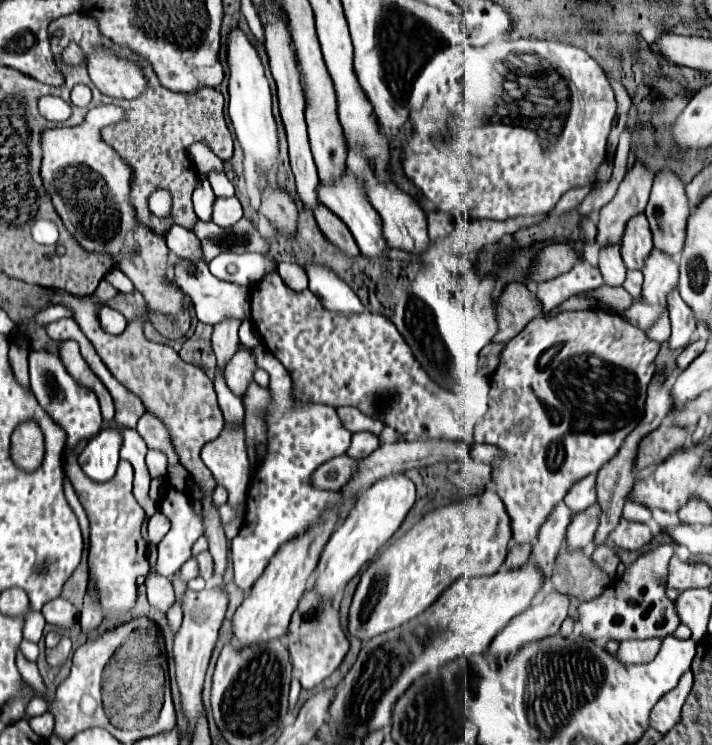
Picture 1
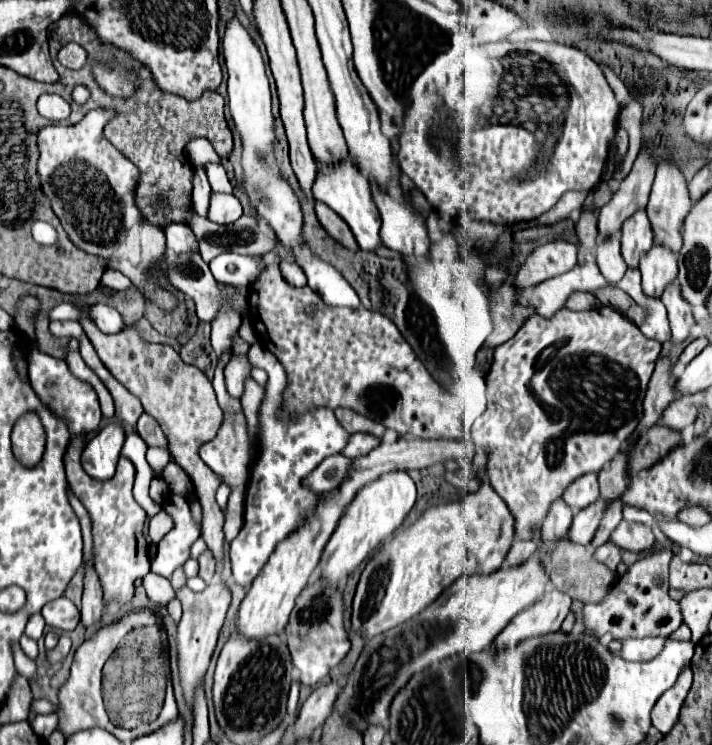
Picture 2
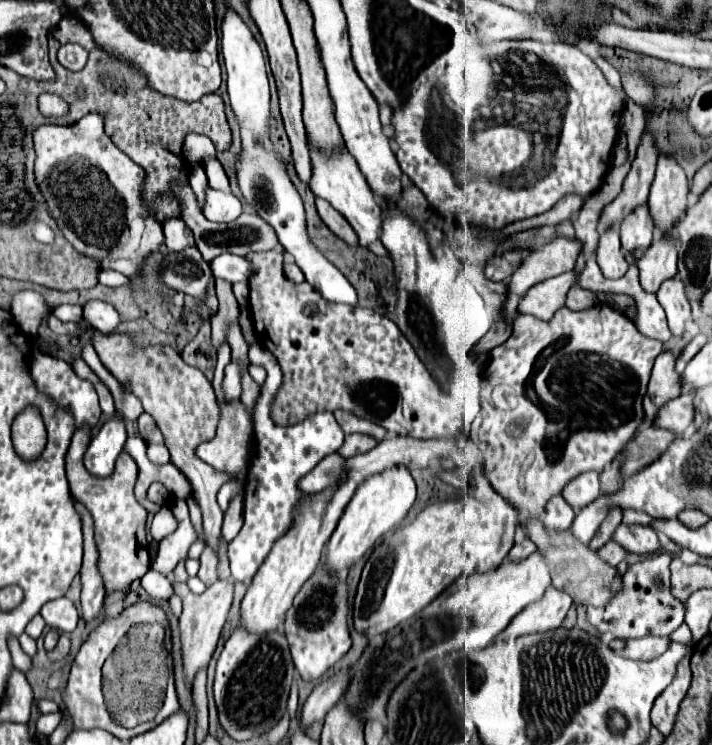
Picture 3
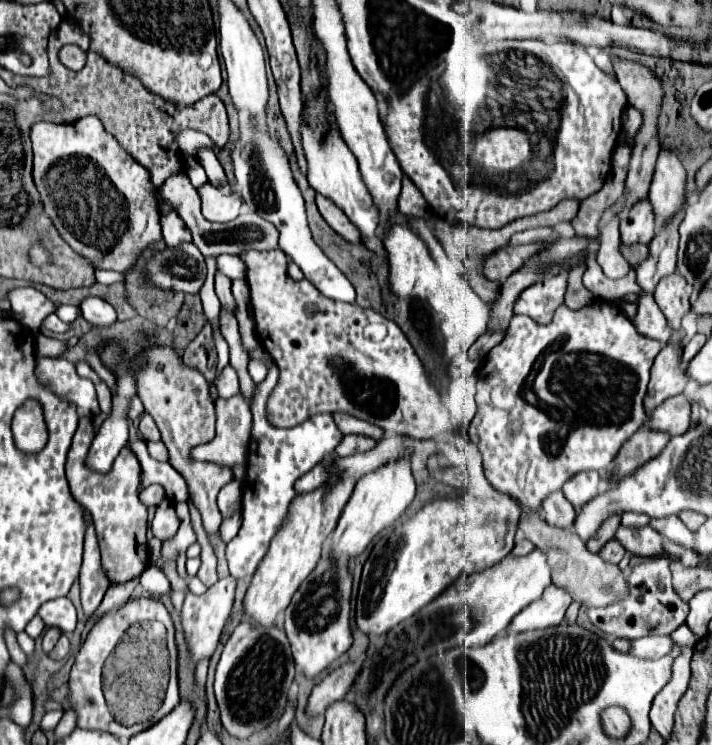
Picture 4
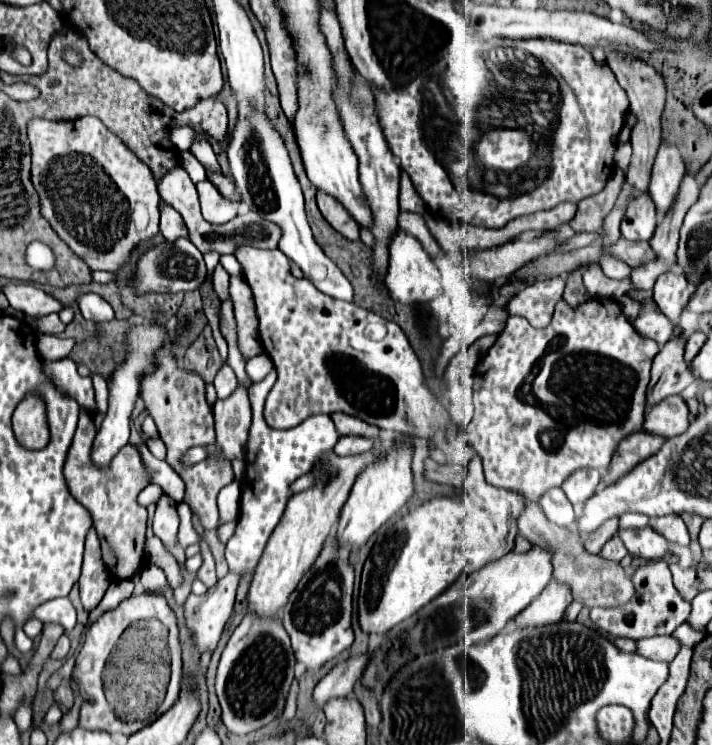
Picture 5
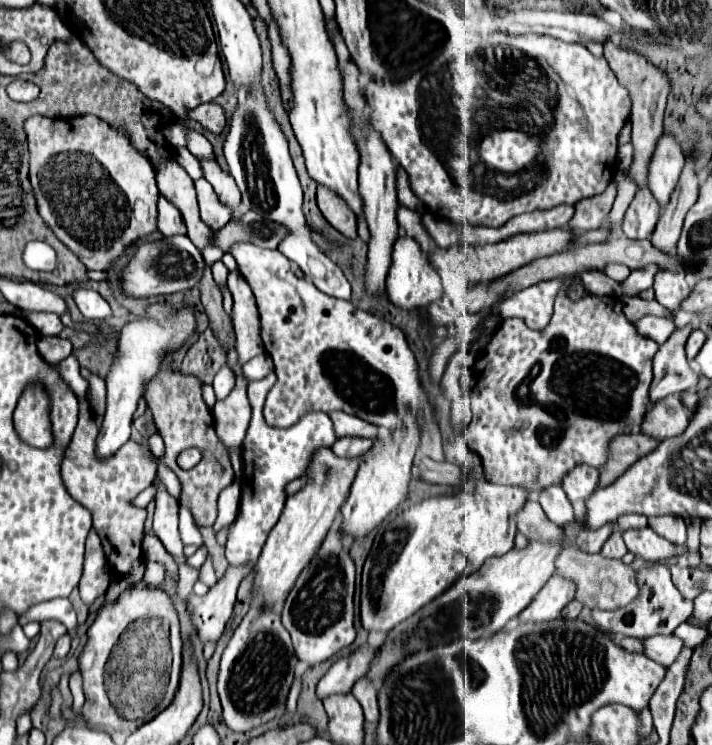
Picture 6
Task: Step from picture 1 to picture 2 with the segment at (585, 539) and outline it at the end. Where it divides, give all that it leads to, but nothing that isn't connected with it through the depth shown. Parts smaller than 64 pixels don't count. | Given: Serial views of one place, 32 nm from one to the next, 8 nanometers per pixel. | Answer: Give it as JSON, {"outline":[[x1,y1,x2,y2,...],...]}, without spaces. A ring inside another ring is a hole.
{"outline":[[596,500,588,508,576,512,574,522,572,522,570,530,568,530,570,540,574,540,576,544,588,546,590,540,592,540,592,536,594,536,594,532,598,530,598,524,600,524,602,516,604,516,604,508,606,508,604,500]]}

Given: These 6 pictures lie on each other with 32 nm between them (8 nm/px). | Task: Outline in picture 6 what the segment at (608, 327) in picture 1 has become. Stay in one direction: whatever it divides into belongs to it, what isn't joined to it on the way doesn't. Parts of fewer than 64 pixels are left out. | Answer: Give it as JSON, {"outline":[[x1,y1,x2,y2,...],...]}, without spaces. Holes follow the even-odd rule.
{"outline":[[568,276,568,278,562,278,562,288,556,296,556,304,554,304,554,316,550,320,550,324,544,328,544,330,530,330,528,326,524,326,524,322,516,320,516,318,510,318,510,320,504,320,492,334,486,350,480,354,480,358,476,360,474,364,474,370,476,370,476,384,472,388,472,422,464,434,466,438,466,444,482,458,482,466,486,470,486,478,494,484,508,484,508,486,524,486,528,488,530,492,530,498,536,498,544,488,552,486,552,484,558,484,572,468,574,464,580,464,580,462,586,462,586,464,592,464,594,468,600,468,606,460,606,452,608,452,608,440,612,440,612,436,616,436,618,432,636,432,640,430,640,424,642,424,642,418,646,414,646,408,650,404,650,384,652,384,652,358,658,350,658,344,646,336,640,336,636,326,632,322,626,320,622,308,622,300,616,298,616,296,596,296,596,294,590,294,588,290,584,292,582,298,568,298,568,288,572,284,580,282,578,276]]}

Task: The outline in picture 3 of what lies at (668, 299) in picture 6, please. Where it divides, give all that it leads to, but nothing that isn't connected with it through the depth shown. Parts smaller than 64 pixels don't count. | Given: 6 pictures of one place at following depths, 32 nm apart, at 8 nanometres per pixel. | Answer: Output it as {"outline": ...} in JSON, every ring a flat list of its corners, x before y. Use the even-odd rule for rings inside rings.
{"outline":[[678,276,664,280,656,292,656,298,666,312,672,334,682,336,684,322,690,318,690,302,686,296,684,282]]}

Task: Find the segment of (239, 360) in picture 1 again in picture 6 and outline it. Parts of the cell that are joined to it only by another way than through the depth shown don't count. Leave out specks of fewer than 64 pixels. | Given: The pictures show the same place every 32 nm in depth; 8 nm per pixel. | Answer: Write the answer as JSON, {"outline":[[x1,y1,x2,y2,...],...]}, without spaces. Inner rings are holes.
{"outline":[[224,366,224,368,216,374,216,378,214,378,214,382,212,382,212,386,214,386,214,394,216,394,216,400,226,398,228,392,232,390,232,384,234,384,234,374,232,374,232,370,230,370,228,366]]}

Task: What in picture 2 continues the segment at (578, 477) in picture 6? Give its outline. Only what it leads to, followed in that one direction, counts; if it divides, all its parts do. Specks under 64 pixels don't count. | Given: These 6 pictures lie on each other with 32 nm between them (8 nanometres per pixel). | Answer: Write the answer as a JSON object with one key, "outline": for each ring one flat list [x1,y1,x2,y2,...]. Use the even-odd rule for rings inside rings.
{"outline":[[590,472,586,476,580,476,578,480,574,480,566,490,564,490,564,502,574,510,582,510,588,504,596,502,600,496,598,492,598,474]]}

